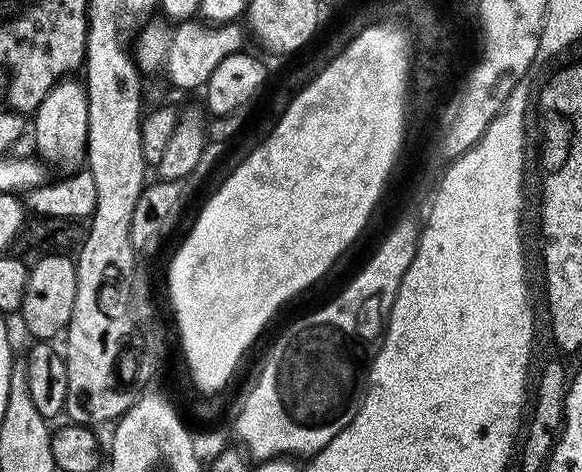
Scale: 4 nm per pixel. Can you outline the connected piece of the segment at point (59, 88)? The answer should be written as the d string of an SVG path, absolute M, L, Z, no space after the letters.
M66 77L58 82L52 87L51 93L47 93L43 98L37 111L31 115L32 146L38 151L36 154L49 165L54 163L57 167L72 168L85 158L85 142L89 132L87 93L84 84L75 80L76 78Z

